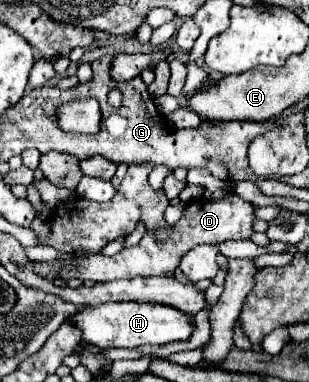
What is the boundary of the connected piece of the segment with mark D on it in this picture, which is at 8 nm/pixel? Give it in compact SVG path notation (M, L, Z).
M229 193L229 197L221 199L221 201L193 201L185 207L183 211L183 217L175 223L175 235L171 239L167 239L165 243L157 243L153 235L145 235L139 245L135 247L129 247L129 249L123 249L119 251L117 255L113 257L105 257L105 255L89 255L87 259L85 257L77 257L77 265L75 267L69 267L65 261L57 259L57 261L51 261L51 263L33 263L35 271L47 279L71 279L71 277L77 277L77 279L93 279L93 281L113 281L113 279L119 279L119 277L149 277L149 275L165 275L169 271L175 271L175 267L179 265L181 257L191 251L193 247L201 245L201 243L211 243L211 245L219 245L223 241L229 241L229 239L249 239L251 233L253 233L253 205L243 201L237 193Z

